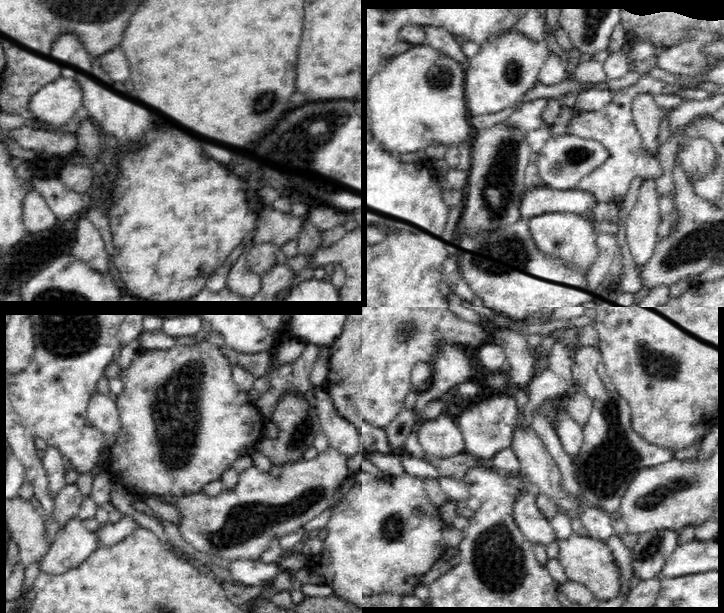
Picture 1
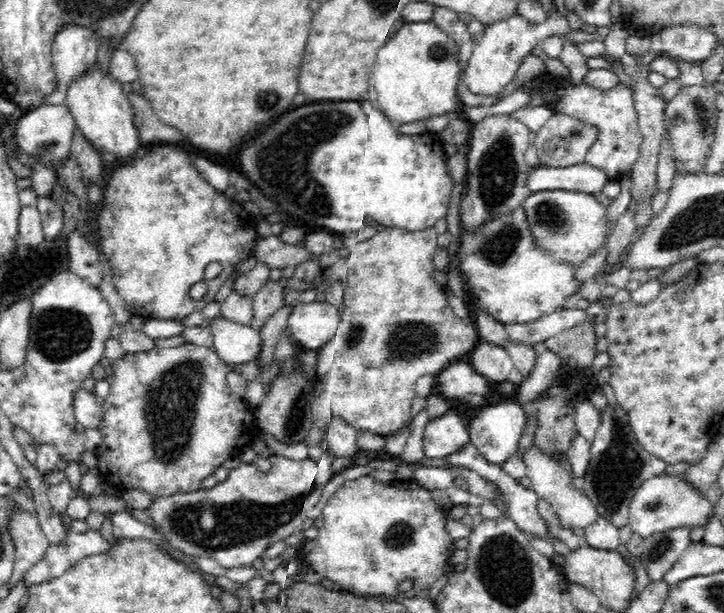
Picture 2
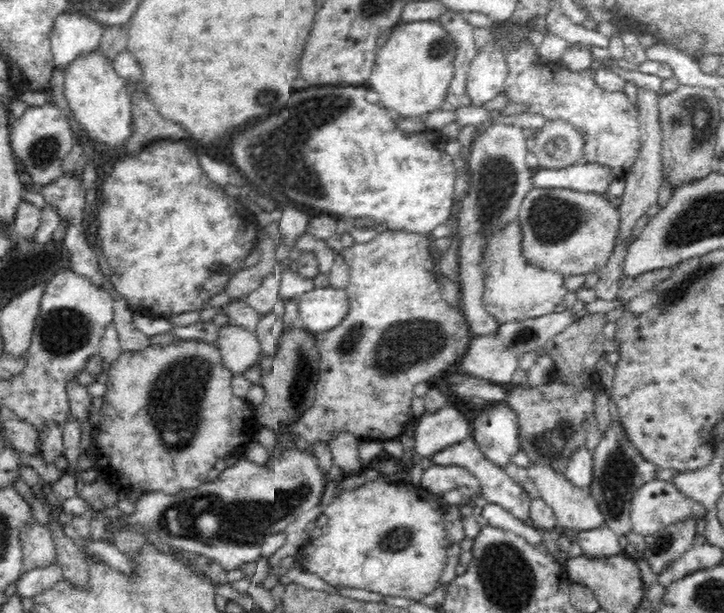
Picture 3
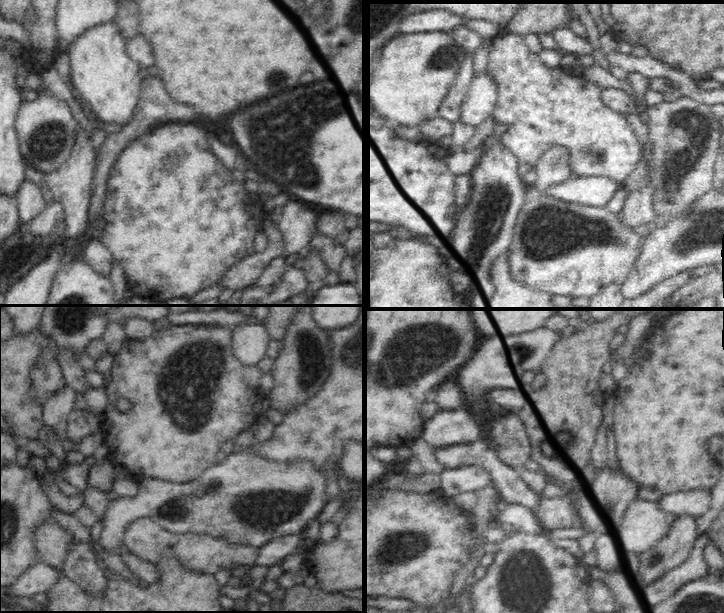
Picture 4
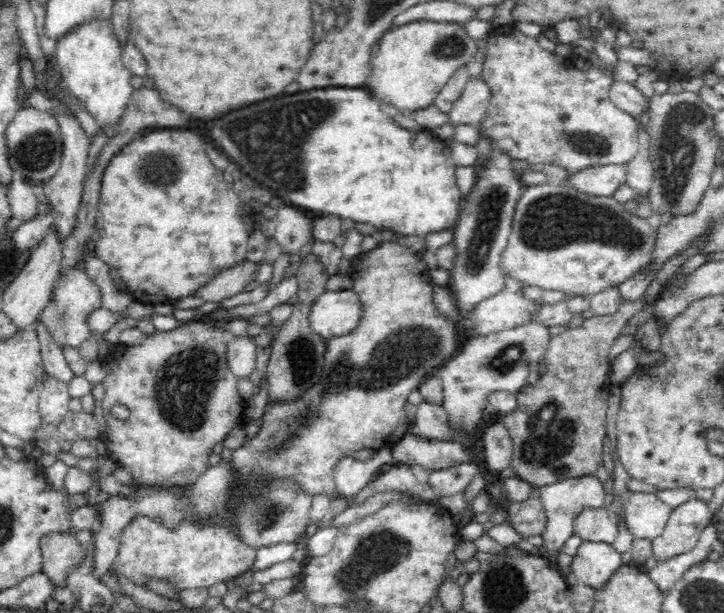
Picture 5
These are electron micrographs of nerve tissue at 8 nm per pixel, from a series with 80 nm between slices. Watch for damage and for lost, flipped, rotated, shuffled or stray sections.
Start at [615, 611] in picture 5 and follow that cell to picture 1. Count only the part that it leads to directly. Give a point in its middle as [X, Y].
[589, 562]

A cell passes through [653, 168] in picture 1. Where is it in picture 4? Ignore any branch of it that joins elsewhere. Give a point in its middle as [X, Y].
[542, 107]

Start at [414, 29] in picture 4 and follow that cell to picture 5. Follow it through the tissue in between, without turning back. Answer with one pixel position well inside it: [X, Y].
[438, 11]

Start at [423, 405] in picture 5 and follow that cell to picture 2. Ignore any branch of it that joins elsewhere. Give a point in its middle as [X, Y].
[449, 434]

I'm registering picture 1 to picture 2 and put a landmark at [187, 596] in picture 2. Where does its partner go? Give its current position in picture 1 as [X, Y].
[195, 595]

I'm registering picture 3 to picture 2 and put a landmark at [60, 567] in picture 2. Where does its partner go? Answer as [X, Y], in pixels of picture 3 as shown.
[60, 566]

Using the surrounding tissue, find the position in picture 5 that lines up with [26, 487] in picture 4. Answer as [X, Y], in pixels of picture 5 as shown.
[23, 491]

